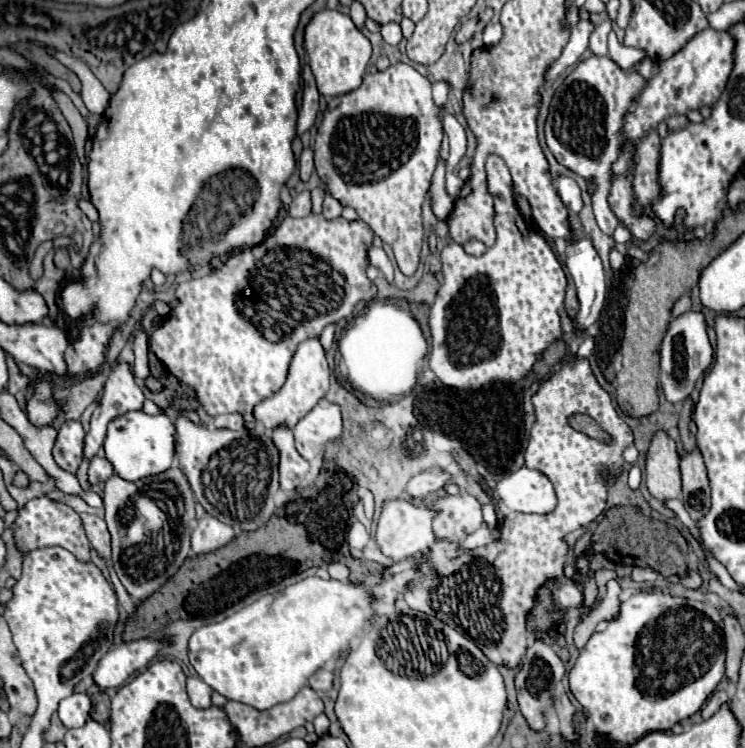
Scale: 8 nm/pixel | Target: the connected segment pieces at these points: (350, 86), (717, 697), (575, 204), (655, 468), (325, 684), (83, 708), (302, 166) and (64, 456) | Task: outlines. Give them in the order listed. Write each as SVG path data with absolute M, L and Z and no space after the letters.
M323 9L305 27L305 49L309 53L309 65L317 79L319 93L325 97L335 97L357 89L363 81L371 59L371 41L355 27L351 17L343 11Z
M713 691L713 695L707 699L707 703L705 703L705 707L701 709L701 717L703 719L709 719L723 703L727 703L729 701L729 697L727 697L727 693L725 691Z
M559 177L557 179L557 193L561 197L561 201L565 203L565 207L577 215L583 207L583 201L581 201L581 189L579 185L571 179L571 177Z
M657 431L647 453L647 489L661 501L681 495L679 451L663 431Z
M319 669L311 679L309 679L309 687L313 687L315 691L327 691L333 685L333 673Z
M73 693L59 703L59 717L65 727L85 725L91 711L91 699L87 693Z
M305 147L301 157L299 157L299 175L301 175L301 181L309 181L309 175L313 173L313 151L311 147Z
M65 421L59 427L53 457L61 469L76 474L83 459L83 437L85 431L79 421Z

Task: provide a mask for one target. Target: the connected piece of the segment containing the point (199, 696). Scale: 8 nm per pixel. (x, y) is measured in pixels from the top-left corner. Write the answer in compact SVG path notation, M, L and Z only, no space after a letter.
M199 677L187 679L187 695L195 707L199 707L199 709L211 707L211 687L207 683L203 683Z

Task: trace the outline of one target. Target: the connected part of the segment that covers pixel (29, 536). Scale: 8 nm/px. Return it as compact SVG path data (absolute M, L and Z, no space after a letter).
M47 496L29 501L23 509L17 511L17 519L13 523L13 539L17 551L27 555L37 547L63 547L71 551L79 561L89 561L89 541L83 529L81 517L67 505L49 499Z

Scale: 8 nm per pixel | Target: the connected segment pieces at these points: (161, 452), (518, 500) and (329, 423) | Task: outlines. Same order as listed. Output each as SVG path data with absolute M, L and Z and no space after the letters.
M173 409L163 415L147 415L143 411L131 411L117 417L107 427L107 437L103 443L105 457L113 465L115 475L125 481L139 481L143 477L159 475L167 471L175 461L175 425L171 419Z
M521 467L519 471L497 481L495 487L496 514L502 522L504 514L511 511L521 513L551 513L557 505L553 485L543 473Z
M319 403L293 427L295 447L307 461L315 459L321 447L341 435L341 409L335 403Z

